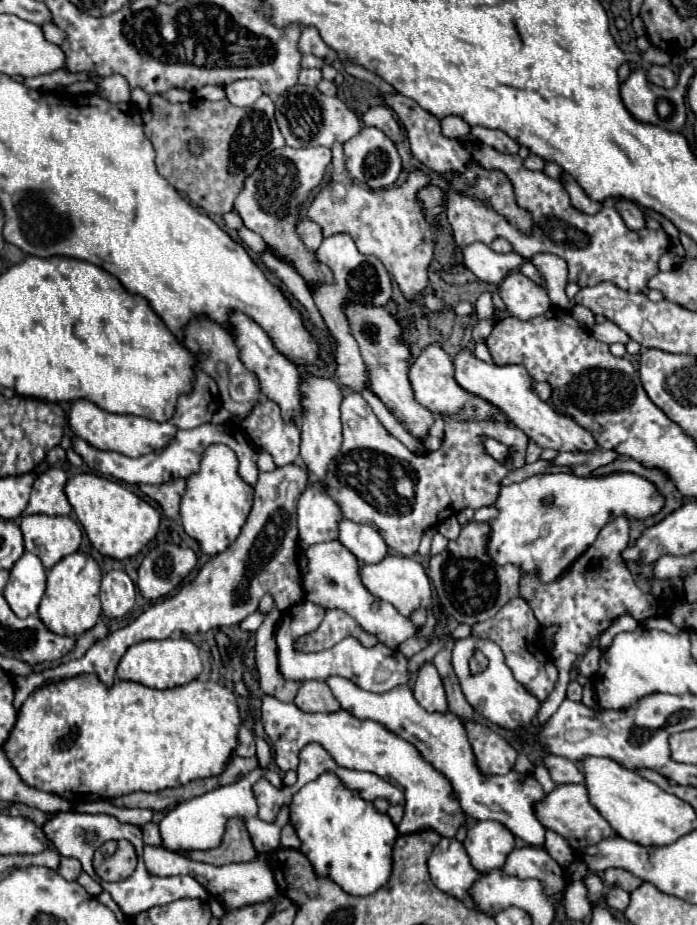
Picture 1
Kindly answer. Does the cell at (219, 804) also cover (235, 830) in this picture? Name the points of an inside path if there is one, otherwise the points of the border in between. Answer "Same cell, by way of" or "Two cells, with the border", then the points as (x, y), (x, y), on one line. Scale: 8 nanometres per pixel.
Two cells, with the border (186, 853), (191, 850), (206, 850), (217, 847), (224, 836), (228, 819), (232, 817), (244, 820), (248, 833), (252, 836), (256, 851)

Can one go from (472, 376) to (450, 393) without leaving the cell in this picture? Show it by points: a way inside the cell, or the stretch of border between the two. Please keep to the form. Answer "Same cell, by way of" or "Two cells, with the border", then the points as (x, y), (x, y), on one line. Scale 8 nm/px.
Two cells, with the border (453, 360), (453, 368), (455, 369), (455, 378), (458, 385), (473, 396), (488, 401), (490, 405), (493, 405), (508, 418), (508, 422)

